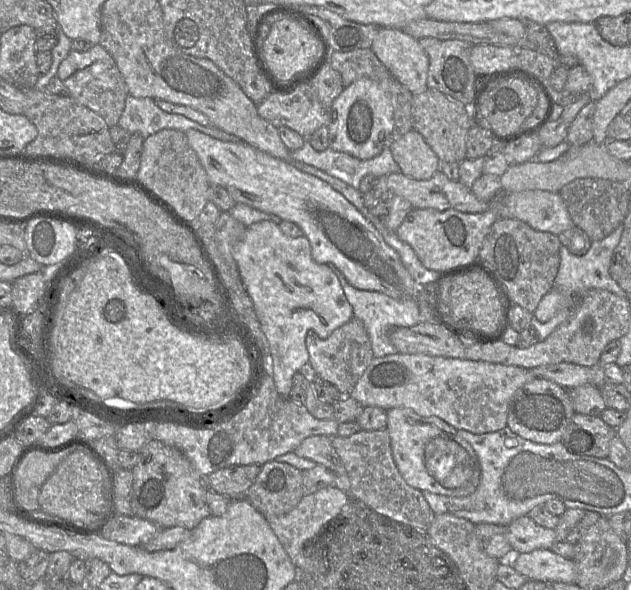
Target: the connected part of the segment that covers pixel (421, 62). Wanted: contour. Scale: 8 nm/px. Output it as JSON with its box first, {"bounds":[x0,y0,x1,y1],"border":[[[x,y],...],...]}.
{"bounds":[371,27,429,94],"border":[[[380,27],[371,49],[390,73],[413,94],[428,88],[429,58],[417,39],[402,29]]]}

